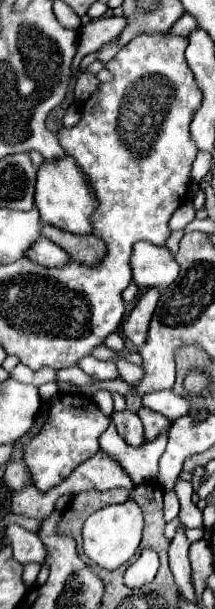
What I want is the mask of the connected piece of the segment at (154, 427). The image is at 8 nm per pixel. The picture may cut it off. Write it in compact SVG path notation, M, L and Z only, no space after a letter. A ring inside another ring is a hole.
M147 407L139 409L137 415L141 417L141 421L143 421L143 425L145 425L147 441L153 441L153 439L159 437L161 433L167 433L169 427L173 425L171 419L167 419L165 415L161 415L161 413L157 413L157 411L151 411L151 409L147 409Z

